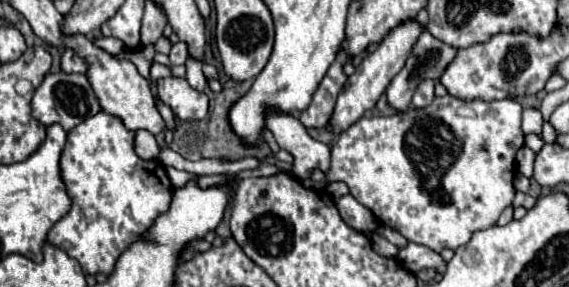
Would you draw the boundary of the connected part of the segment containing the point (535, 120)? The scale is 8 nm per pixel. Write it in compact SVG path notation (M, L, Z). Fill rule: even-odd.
M534 107L524 109L524 115L522 115L522 131L526 135L530 135L530 133L540 135L542 123L544 123L544 119L542 119L542 113L538 109L534 109Z

